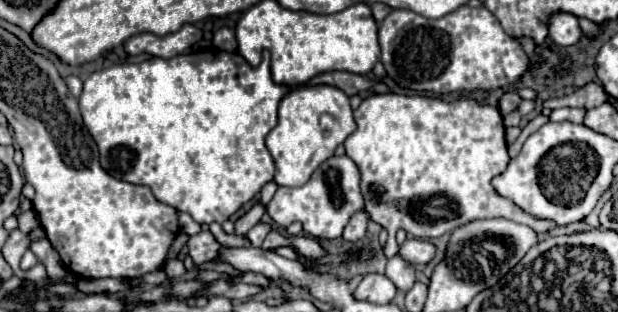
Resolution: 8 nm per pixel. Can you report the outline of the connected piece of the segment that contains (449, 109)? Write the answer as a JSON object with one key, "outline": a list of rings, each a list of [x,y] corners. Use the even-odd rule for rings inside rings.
{"outline":[[[387,93],[387,95],[371,95],[363,99],[353,113],[355,113],[357,131],[345,139],[345,155],[353,159],[353,163],[361,173],[361,195],[365,199],[363,211],[369,215],[371,221],[379,223],[389,233],[387,245],[383,249],[387,259],[395,255],[391,253],[391,249],[397,249],[395,233],[399,229],[405,229],[407,233],[419,239],[433,239],[453,231],[459,225],[483,217],[505,217],[517,223],[531,225],[537,233],[543,235],[551,233],[557,227],[551,219],[537,219],[535,215],[521,211],[515,203],[503,199],[493,189],[491,179],[503,173],[511,161],[511,157],[507,155],[503,119],[497,107],[479,105],[473,99],[459,99],[453,103],[445,103],[441,99],[429,99],[419,95],[409,97],[409,95]],[[427,199],[435,201],[437,207],[435,213],[417,213],[411,209],[415,203],[423,203]]]}

